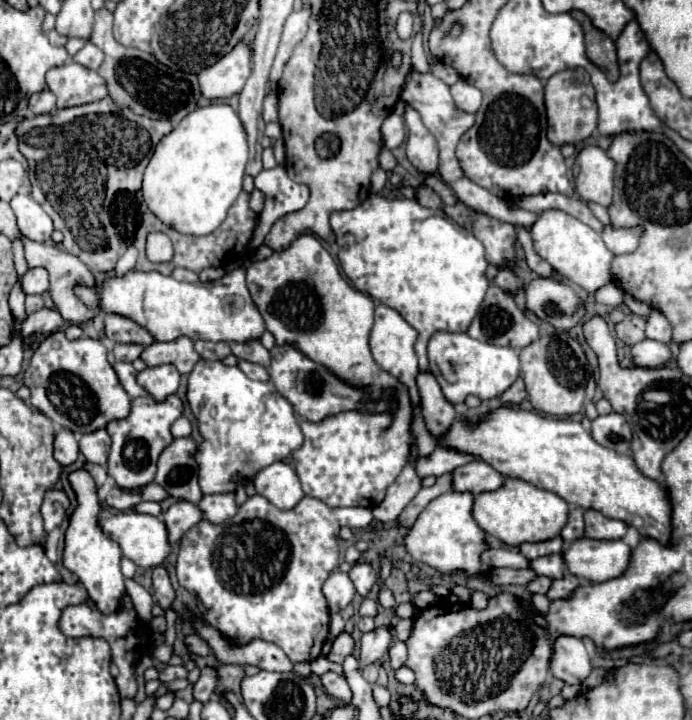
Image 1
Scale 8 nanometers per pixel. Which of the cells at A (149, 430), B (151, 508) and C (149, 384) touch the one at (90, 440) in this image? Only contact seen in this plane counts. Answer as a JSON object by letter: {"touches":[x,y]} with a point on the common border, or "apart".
{"A":{"touches":[110,445]},"B":"apart","C":"apart"}

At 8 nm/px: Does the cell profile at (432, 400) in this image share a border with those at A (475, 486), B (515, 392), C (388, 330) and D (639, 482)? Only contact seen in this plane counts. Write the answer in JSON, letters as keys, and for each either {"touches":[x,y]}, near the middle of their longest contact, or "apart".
{"A":"apart","B":"apart","C":{"touches":[417,389]},"D":{"touches":[447,429]}}

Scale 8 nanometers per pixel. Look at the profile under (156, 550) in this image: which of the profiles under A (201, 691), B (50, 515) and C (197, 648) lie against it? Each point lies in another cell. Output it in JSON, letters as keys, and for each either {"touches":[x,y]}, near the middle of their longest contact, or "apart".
{"A":"apart","B":"apart","C":"apart"}

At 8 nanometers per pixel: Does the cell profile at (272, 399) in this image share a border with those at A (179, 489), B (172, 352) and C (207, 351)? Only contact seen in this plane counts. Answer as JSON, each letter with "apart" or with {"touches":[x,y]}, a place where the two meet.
{"A":{"touches":[198,468]},"B":{"touches":[193,367]},"C":{"touches":[211,360]}}

